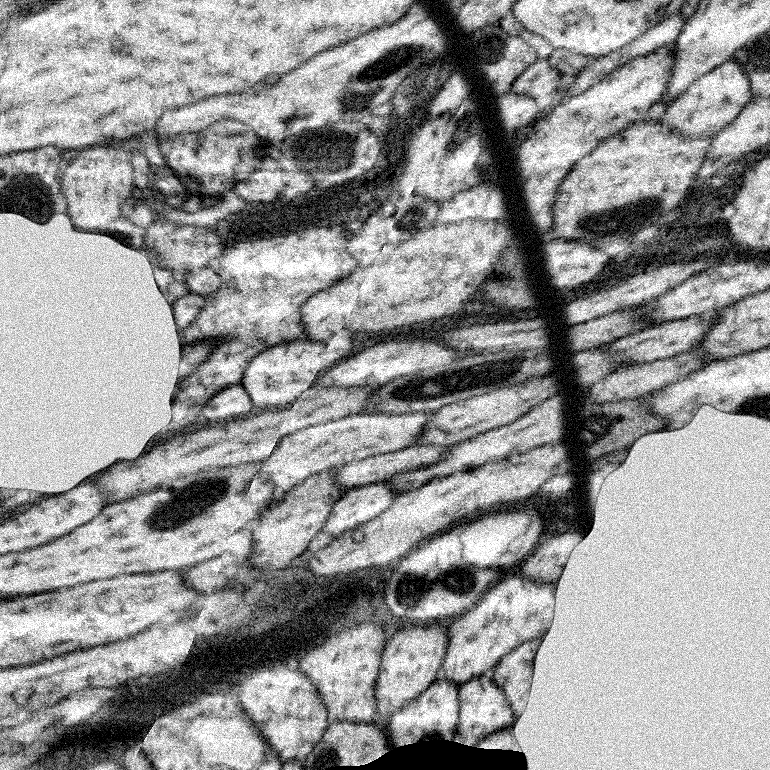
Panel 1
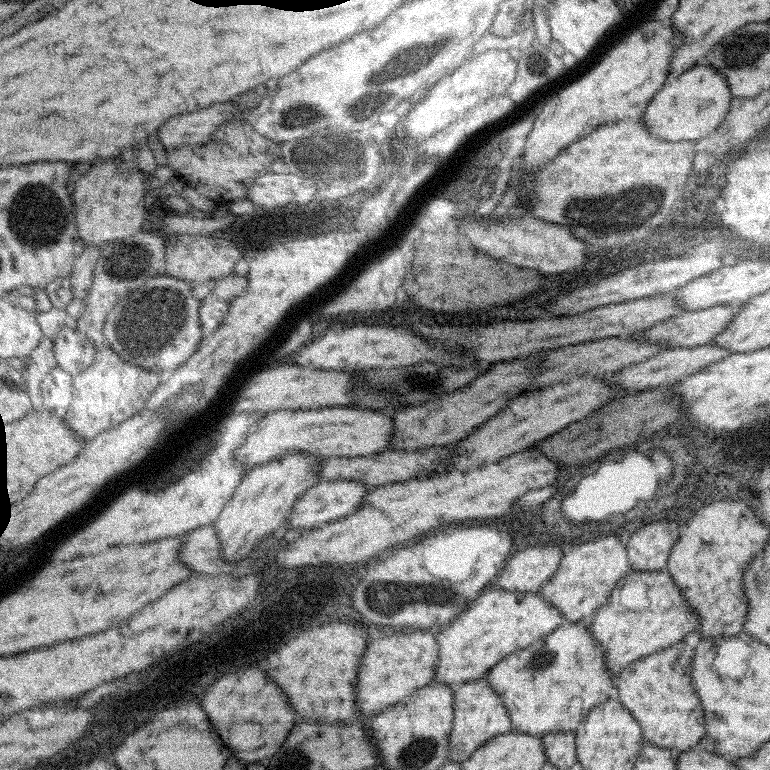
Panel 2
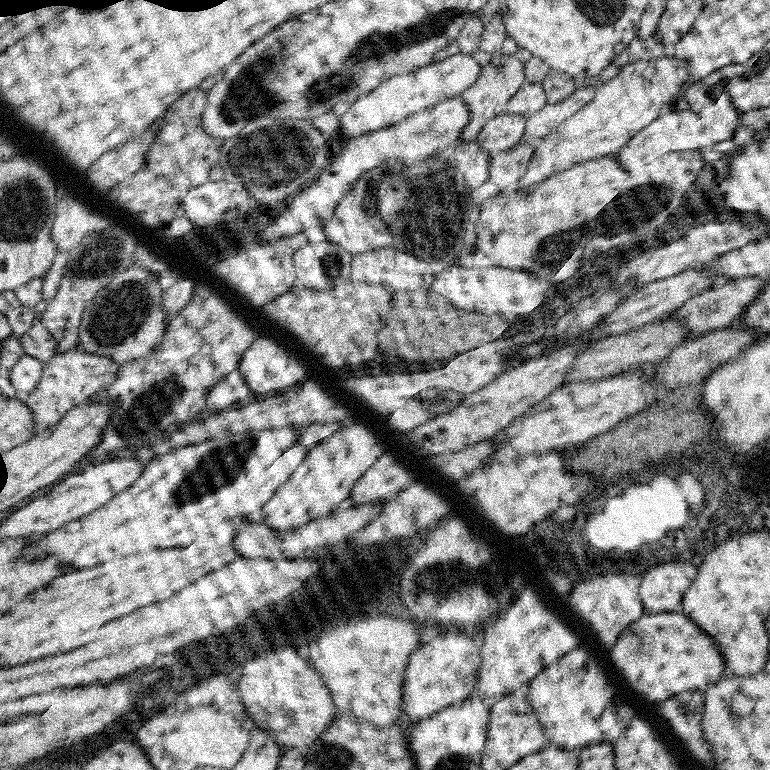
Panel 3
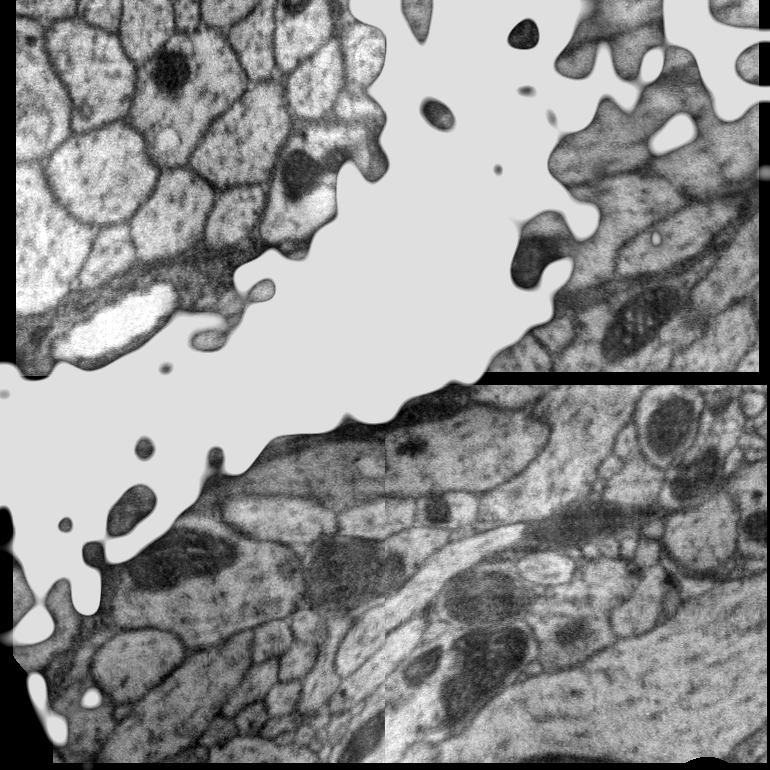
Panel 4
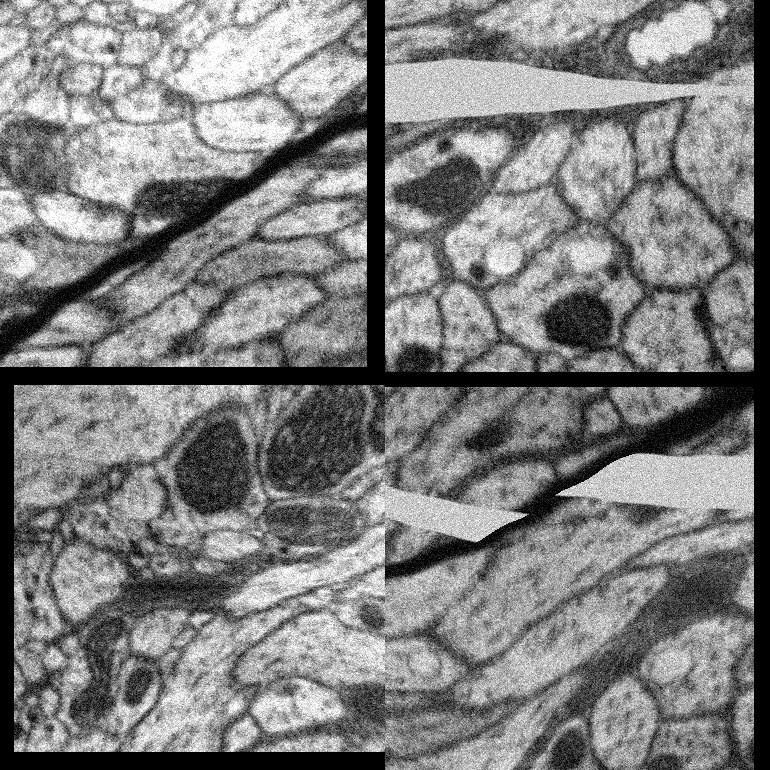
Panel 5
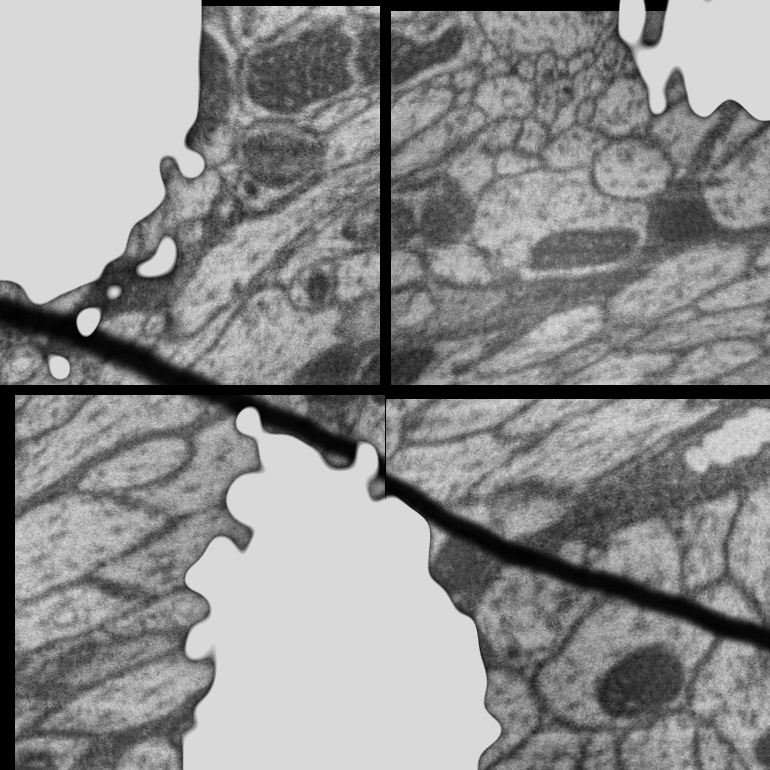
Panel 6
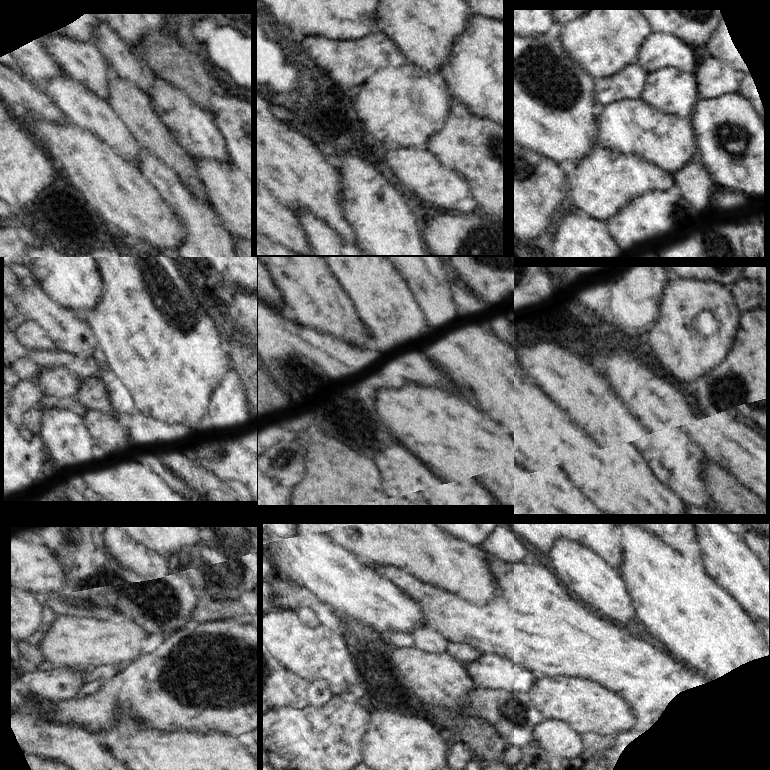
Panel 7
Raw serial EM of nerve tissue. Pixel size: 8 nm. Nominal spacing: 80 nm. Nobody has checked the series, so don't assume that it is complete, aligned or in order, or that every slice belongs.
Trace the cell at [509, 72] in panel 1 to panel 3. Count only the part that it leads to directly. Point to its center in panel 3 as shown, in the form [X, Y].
[496, 84]

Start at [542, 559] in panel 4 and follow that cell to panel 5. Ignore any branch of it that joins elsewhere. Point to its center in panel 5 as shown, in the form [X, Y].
[224, 547]

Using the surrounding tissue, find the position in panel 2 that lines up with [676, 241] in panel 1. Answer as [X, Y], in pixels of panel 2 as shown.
[675, 241]

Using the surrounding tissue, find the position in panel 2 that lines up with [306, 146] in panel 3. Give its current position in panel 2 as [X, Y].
[359, 155]

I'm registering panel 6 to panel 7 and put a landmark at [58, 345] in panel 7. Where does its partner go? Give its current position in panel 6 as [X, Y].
[567, 131]

